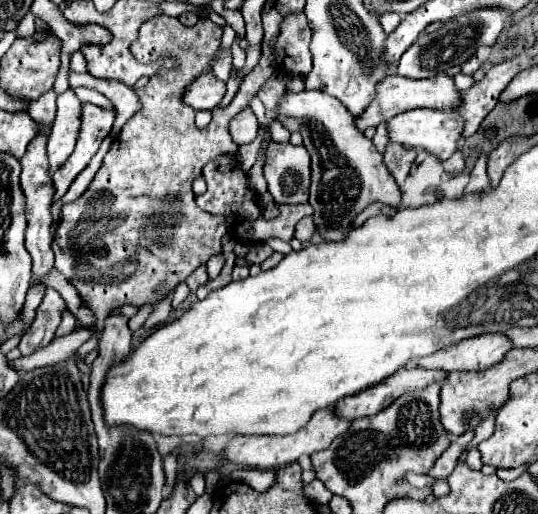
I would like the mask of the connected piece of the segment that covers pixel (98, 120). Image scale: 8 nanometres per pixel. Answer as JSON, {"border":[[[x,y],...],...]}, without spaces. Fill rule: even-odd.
{"border":[[[83,104],[81,108],[81,128],[79,128],[79,138],[75,152],[69,156],[65,166],[57,170],[53,176],[53,186],[55,186],[55,200],[59,200],[65,190],[71,186],[71,182],[77,178],[77,174],[87,168],[89,160],[93,154],[99,150],[99,144],[103,138],[111,132],[115,114],[109,110],[101,110],[95,104]]]}

